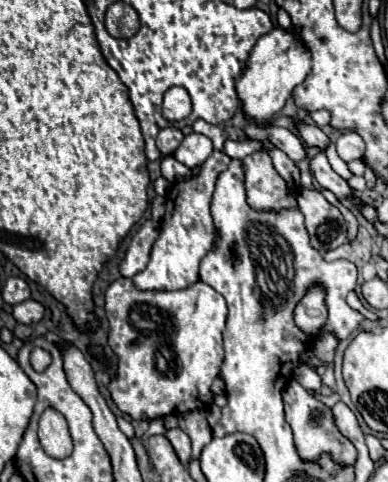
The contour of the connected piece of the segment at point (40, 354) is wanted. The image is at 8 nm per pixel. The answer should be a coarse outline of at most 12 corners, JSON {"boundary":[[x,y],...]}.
{"boundary":[[35,347],[30,362],[37,372],[43,372],[51,363],[46,350]]}

